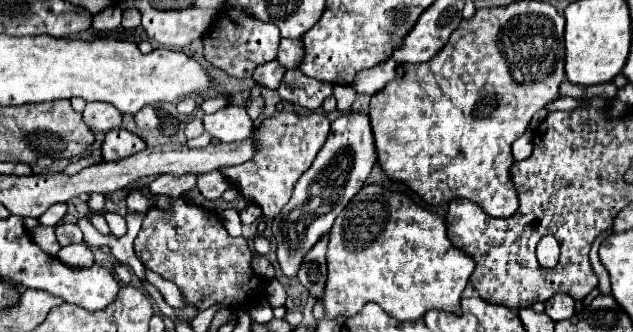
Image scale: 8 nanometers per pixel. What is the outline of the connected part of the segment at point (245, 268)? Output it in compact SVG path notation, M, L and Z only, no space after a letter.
M183 198L171 200L169 210L153 207L146 214L139 236L135 238L135 254L145 268L175 282L187 302L199 310L215 302L235 308L239 302L261 292L263 280L251 270L253 252L245 238L233 238L225 230L221 218Z

